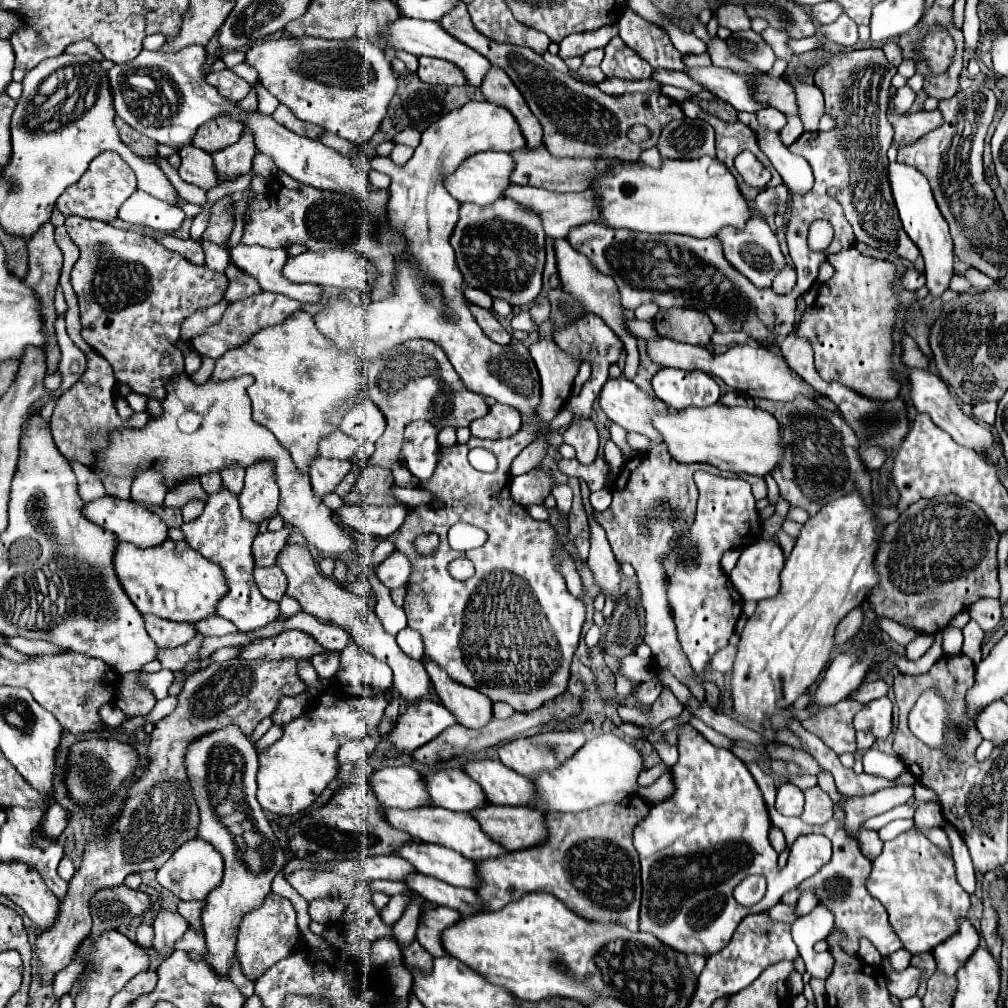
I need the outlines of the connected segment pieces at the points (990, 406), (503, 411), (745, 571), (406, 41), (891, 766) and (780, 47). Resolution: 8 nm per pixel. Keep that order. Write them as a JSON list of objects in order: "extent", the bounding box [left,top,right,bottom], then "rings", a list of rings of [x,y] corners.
[{"extent":[973,402,997,424],"rings":[[[983,402],[983,404],[977,404],[973,406],[973,414],[987,422],[987,424],[993,424],[995,422],[995,410],[997,410],[997,402]]]},{"extent":[469,404,522,440],"rings":[[[495,404],[495,406],[489,408],[487,416],[473,420],[469,430],[477,438],[499,440],[499,438],[515,436],[515,432],[521,428],[521,425],[522,417],[519,416],[517,410],[503,406],[503,404]]]},{"extent":[729,540,783,600],"rings":[[[757,540],[743,548],[741,558],[729,572],[729,580],[743,600],[773,598],[779,592],[783,550],[775,540]]]},{"extent":[389,16,491,88],"rings":[[[399,16],[393,24],[389,24],[389,52],[397,52],[397,50],[405,50],[409,54],[415,54],[415,56],[433,56],[433,58],[443,58],[443,60],[449,60],[453,64],[457,64],[463,74],[467,76],[467,82],[475,88],[481,86],[481,80],[483,76],[487,74],[487,70],[491,68],[491,62],[481,56],[479,52],[475,52],[473,48],[465,46],[463,42],[455,40],[453,36],[449,36],[441,26],[439,22],[425,22],[425,20],[413,20],[413,18],[405,18],[405,16]]]},{"extent":[863,748,905,776],"rings":[[[869,748],[863,754],[863,766],[865,770],[873,770],[881,776],[899,776],[905,770],[905,764],[897,756],[889,756],[875,748]]]},{"extent":[761,28,793,62],"rings":[[[767,28],[765,32],[761,32],[763,40],[773,48],[773,52],[777,54],[777,58],[785,58],[787,62],[791,62],[793,54],[787,50],[787,40],[789,40],[789,34],[787,32],[781,32],[781,30],[775,30],[775,28]]]}]

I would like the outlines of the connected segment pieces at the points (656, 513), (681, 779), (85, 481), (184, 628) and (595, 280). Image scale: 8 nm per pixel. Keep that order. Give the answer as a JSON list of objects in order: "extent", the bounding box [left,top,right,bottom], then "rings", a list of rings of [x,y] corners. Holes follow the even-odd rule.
[{"extent":[595,444,719,682],"rings":[[[655,444],[649,452],[637,454],[635,458],[627,460],[623,464],[623,470],[619,472],[615,484],[613,484],[613,502],[609,510],[605,512],[595,512],[597,524],[601,524],[607,532],[607,540],[613,548],[615,558],[623,564],[629,562],[633,564],[637,578],[639,578],[639,590],[641,590],[641,606],[645,608],[645,638],[651,646],[655,666],[667,668],[673,672],[673,676],[679,682],[685,682],[693,670],[677,642],[677,632],[675,624],[669,612],[669,602],[667,602],[667,590],[665,590],[665,572],[661,570],[659,564],[659,554],[667,552],[671,546],[671,540],[675,536],[681,536],[689,524],[693,522],[695,508],[697,508],[697,496],[699,490],[693,480],[695,470],[707,470],[707,472],[719,472],[717,468],[709,464],[679,464],[671,458],[667,452],[665,444]],[[639,508],[647,508],[649,516],[649,526],[651,526],[651,538],[645,540],[637,532],[637,512]]]},{"extent":[633,724,831,956],"rings":[[[677,724],[679,732],[679,760],[671,768],[675,792],[651,806],[649,816],[641,820],[641,824],[633,830],[633,844],[641,858],[641,880],[643,880],[643,898],[641,898],[641,916],[639,930],[657,936],[665,946],[683,952],[683,954],[699,954],[711,956],[725,948],[731,940],[737,924],[757,912],[765,912],[773,904],[781,902],[781,896],[793,888],[797,888],[803,880],[813,876],[823,864],[831,860],[831,844],[821,834],[809,834],[795,840],[791,848],[789,862],[783,870],[777,870],[777,852],[769,844],[769,828],[771,820],[767,814],[767,806],[757,786],[755,778],[747,770],[747,766],[737,760],[729,750],[713,746],[705,740],[691,724]],[[751,874],[761,874],[767,878],[767,894],[761,902],[753,906],[741,906],[733,898],[735,886]]]},{"extent":[71,462,105,502],"rings":[[[71,462],[73,472],[77,476],[77,484],[79,484],[79,496],[83,498],[83,502],[91,502],[95,498],[105,496],[105,488],[101,484],[101,480],[93,474],[91,468],[79,464],[79,462]]]},{"extent":[145,614,197,648],"rings":[[[151,614],[145,616],[145,628],[147,628],[149,636],[159,644],[159,648],[181,646],[181,644],[189,642],[197,634],[195,624],[171,622],[171,620],[151,616]]]},{"extent":[555,240,639,380],"rings":[[[555,240],[555,258],[557,258],[557,272],[559,272],[559,280],[561,286],[567,294],[571,294],[575,300],[581,302],[581,306],[587,312],[597,314],[599,318],[605,320],[605,324],[619,336],[619,340],[623,342],[625,350],[627,350],[627,362],[623,368],[623,374],[627,380],[633,380],[637,376],[637,368],[639,368],[639,352],[637,352],[637,340],[623,328],[623,308],[619,304],[619,292],[617,286],[613,282],[611,276],[605,276],[603,272],[597,272],[597,268],[593,268],[593,264],[589,264],[589,258],[583,256],[581,252],[573,250],[571,244],[567,240]]]}]

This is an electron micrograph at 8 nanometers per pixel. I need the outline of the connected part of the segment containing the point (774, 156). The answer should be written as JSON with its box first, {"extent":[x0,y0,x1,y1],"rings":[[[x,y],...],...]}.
{"extent":[737,112,813,194],"rings":[[[737,112],[737,114],[739,114],[739,120],[745,122],[755,132],[759,150],[769,158],[769,162],[779,172],[779,176],[783,178],[783,184],[791,190],[791,194],[809,192],[813,188],[813,174],[809,164],[801,156],[793,154],[785,144],[781,144],[779,132],[771,132],[763,128],[757,122],[755,114],[749,114],[749,112]]]}

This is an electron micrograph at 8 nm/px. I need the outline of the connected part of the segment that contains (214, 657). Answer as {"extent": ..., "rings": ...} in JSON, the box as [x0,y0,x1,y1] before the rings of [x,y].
{"extent":[209,646,239,664],"rings":[[[231,646],[231,648],[221,648],[221,650],[215,650],[215,652],[209,656],[209,660],[211,660],[211,664],[213,664],[213,662],[225,662],[225,660],[235,658],[237,654],[239,654],[237,646]]]}

